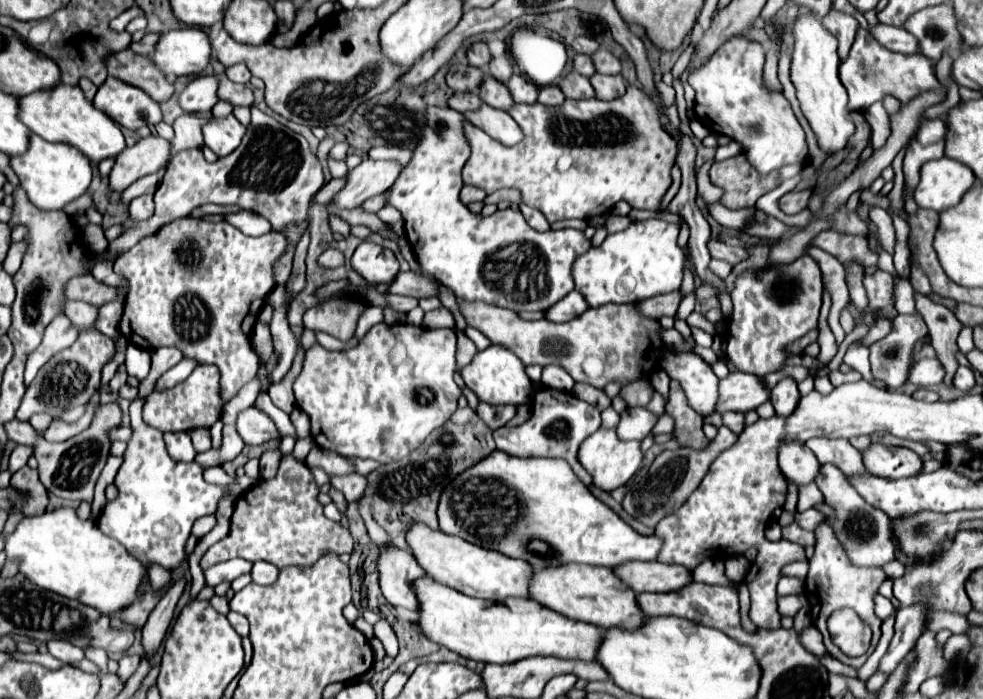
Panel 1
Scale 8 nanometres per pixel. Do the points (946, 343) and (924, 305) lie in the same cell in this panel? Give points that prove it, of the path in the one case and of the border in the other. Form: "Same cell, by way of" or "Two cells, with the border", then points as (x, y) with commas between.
Same cell, by way of (932, 324)

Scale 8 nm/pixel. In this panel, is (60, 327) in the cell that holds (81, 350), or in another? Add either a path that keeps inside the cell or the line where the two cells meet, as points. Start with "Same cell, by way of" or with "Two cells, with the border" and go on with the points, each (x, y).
Two cells, with the border (27, 388), (36, 378), (38, 371), (56, 353), (69, 349), (76, 342), (80, 333)

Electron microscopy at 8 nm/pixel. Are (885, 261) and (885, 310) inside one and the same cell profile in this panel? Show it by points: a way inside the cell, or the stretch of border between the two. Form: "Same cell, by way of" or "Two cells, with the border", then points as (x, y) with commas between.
Two cells, with the border (878, 268), (882, 269), (883, 271), (887, 271), (888, 273), (891, 273), (893, 275), (894, 291)

